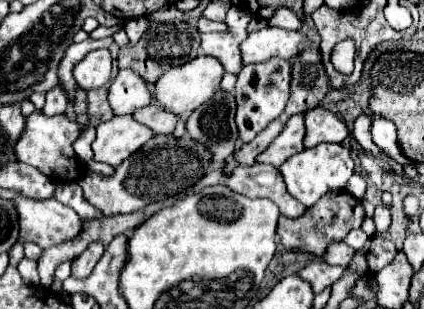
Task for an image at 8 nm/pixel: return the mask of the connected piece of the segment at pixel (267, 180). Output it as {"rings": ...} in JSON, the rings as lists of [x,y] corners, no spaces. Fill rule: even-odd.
{"rings":[[[254,163],[250,167],[244,167],[244,165],[238,165],[232,175],[228,177],[226,185],[240,193],[240,195],[246,195],[246,197],[266,197],[270,201],[274,201],[280,209],[280,213],[284,217],[300,217],[306,207],[296,201],[294,197],[290,197],[286,185],[284,185],[284,179],[282,179],[282,173],[272,167],[272,165],[264,165],[264,163]]]}

